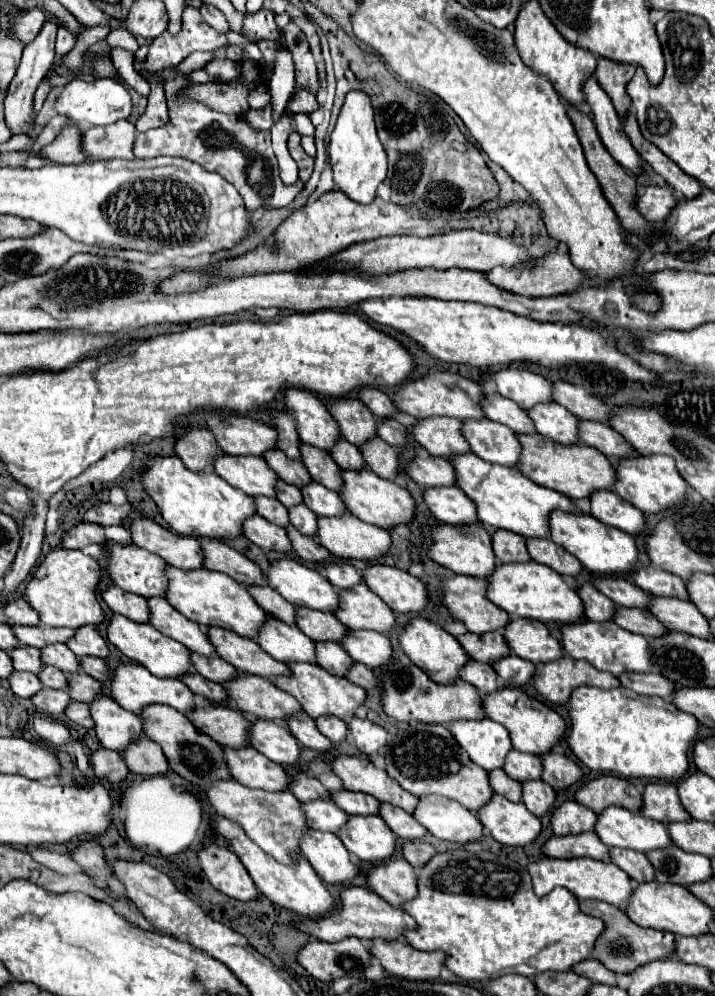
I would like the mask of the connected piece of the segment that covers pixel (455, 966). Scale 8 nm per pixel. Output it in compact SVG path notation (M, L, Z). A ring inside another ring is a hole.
M456 846L452 850L444 850L444 852L438 852L432 856L432 860L428 860L424 866L420 866L416 870L416 880L418 880L418 896L404 902L402 910L408 912L418 928L416 930L404 930L404 938L410 946L414 946L416 950L442 950L446 954L446 960L444 960L444 966L454 972L456 976L464 978L464 980L494 980L498 976L504 976L504 974L522 974L522 976L528 976L528 978L534 978L536 974L540 972L546 972L546 970L554 970L554 972L566 972L572 968L572 964L584 960L590 956L592 952L592 944L596 942L596 936L600 936L600 932L604 930L604 922L580 912L578 908L578 898L572 896L572 892L568 892L566 888L554 888L550 894L546 896L536 896L534 890L532 890L532 882L528 878L528 870L522 868L520 864L516 864L514 860L506 858L506 856L498 856L490 850L484 850L484 848L472 848L470 846Z

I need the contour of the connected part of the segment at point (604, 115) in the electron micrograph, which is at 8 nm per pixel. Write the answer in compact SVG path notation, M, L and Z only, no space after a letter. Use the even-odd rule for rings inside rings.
M590 78L588 84L584 84L584 92L594 112L594 124L602 144L622 168L626 168L634 176L640 176L644 172L644 162L630 144L620 118L616 116L616 112L612 112L612 102L608 100L608 96L604 96L604 92L600 92L596 78Z

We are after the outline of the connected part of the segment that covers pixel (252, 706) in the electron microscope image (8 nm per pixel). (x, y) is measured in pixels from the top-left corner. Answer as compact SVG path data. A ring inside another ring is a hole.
M238 674L234 680L224 684L224 690L228 698L234 700L238 710L250 712L264 720L284 720L284 716L300 710L292 696L272 686L268 678L254 674Z

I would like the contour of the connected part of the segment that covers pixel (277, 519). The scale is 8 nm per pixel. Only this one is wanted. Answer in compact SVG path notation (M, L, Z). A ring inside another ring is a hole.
M254 496L254 504L256 504L256 514L266 518L268 522L282 526L282 528L288 524L288 510L276 498Z

